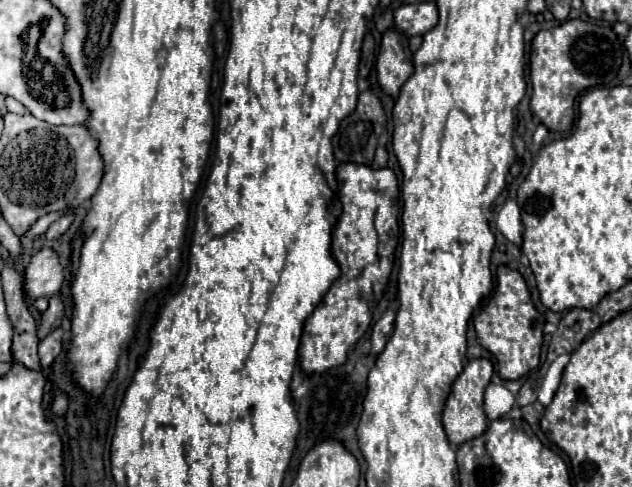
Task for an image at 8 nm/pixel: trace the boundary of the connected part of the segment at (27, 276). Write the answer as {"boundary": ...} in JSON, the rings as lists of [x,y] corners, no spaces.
{"boundary":[[[52,247],[40,249],[24,273],[24,293],[30,299],[52,297],[62,289],[64,267],[58,253]]]}

